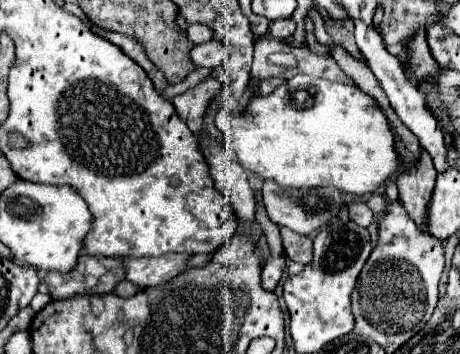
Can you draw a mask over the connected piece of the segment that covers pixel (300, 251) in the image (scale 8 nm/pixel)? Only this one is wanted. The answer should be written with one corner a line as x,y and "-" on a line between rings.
278,226
278,228
280,228
282,246
284,246
286,256
290,260
294,260
294,262
308,264
312,260
312,238
310,236
300,236
296,232
290,232
284,226

